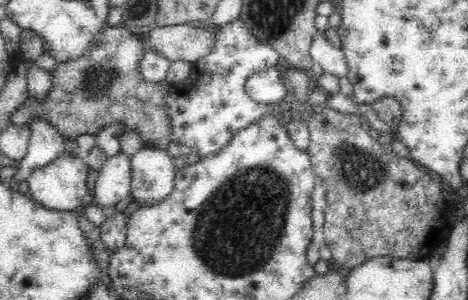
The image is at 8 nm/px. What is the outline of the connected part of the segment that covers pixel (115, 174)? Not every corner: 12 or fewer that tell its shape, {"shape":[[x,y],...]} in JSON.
{"shape":[[119,153],[97,171],[92,203],[108,216],[131,191],[130,160]]}

